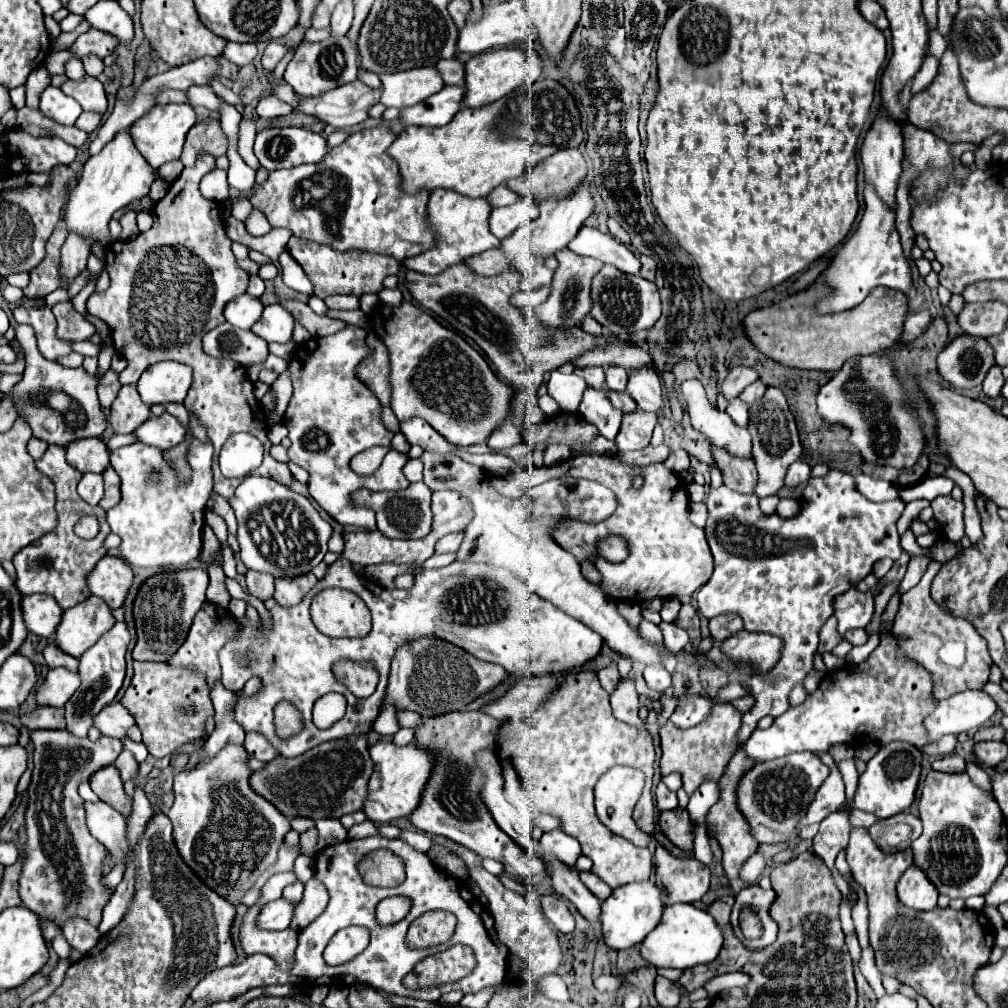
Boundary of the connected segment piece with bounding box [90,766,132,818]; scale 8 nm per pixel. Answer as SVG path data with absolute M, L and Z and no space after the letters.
M114 766L98 770L90 778L90 786L100 796L102 802L110 804L126 818L132 814L132 798L124 792L124 782L120 780L120 772Z

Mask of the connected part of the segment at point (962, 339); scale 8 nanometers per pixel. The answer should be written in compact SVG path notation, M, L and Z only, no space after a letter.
M968 334L954 338L938 354L938 374L960 390L980 386L992 364L994 350L986 344L986 340Z

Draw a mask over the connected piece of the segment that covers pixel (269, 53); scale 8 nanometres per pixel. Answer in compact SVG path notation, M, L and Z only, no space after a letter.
M274 40L268 42L268 46L266 46L264 54L262 54L262 66L264 66L266 70L274 70L276 64L282 60L284 54L286 54L286 46L282 46L282 44L274 42Z

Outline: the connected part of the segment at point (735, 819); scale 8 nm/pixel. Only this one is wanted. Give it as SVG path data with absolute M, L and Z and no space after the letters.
M738 748L736 754L730 758L724 776L720 778L720 800L708 810L708 816L706 816L706 830L712 830L714 838L718 840L718 844L724 852L724 874L728 880L736 880L740 866L758 850L758 842L754 840L754 836L748 828L748 822L744 820L740 808L736 808L736 784L740 784L740 776L744 776L744 772L748 772L748 768L752 768L752 764L756 764L756 762L748 760L748 756L744 756L744 750Z

